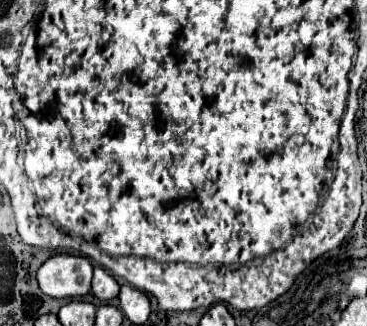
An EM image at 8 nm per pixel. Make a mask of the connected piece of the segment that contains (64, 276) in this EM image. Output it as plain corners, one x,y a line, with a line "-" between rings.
57,254
37,270
37,280
39,288
51,298
75,298
91,290
91,272
89,258

